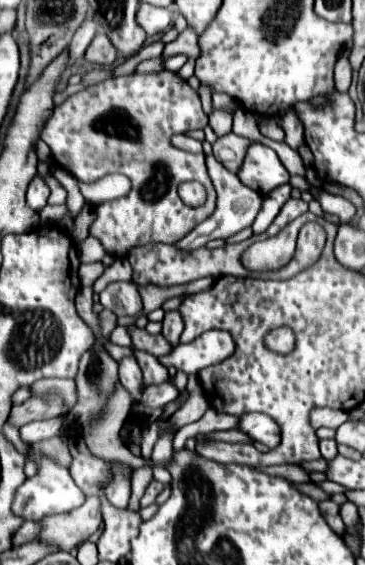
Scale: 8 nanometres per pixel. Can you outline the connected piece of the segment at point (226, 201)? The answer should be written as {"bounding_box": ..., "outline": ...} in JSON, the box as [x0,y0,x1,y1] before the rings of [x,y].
{"bounding_box":[175,156,263,252],"outline":[[[207,156],[207,168],[209,168],[209,176],[213,180],[213,186],[217,190],[217,208],[207,220],[197,224],[185,238],[175,242],[175,246],[183,252],[193,252],[195,248],[205,246],[209,240],[217,240],[217,238],[225,240],[245,228],[251,228],[259,210],[261,210],[261,204],[263,204],[263,196],[259,192],[253,192],[251,188],[247,188],[235,174],[225,170],[213,156]]]}

